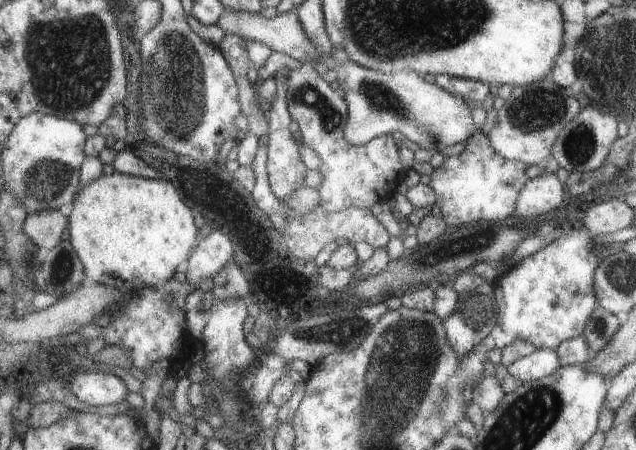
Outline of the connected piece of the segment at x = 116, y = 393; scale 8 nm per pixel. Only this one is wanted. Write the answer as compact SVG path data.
M81 371L70 382L75 398L89 408L101 405L115 405L131 393L127 383L112 374Z

